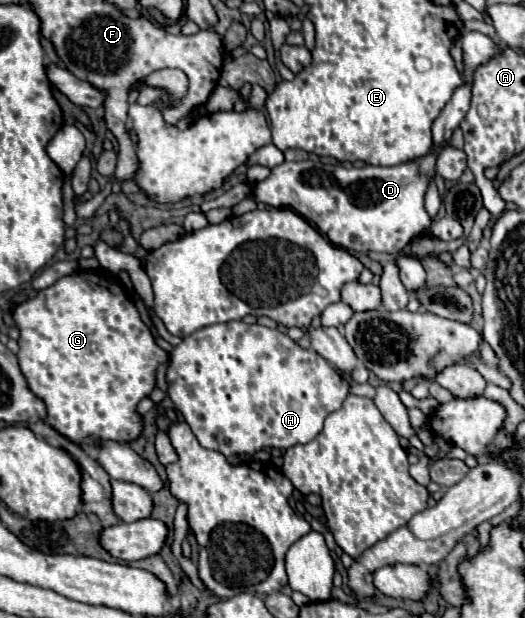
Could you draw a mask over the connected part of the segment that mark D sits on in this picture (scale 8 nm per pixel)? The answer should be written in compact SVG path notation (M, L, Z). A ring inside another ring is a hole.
M472 78L464 82L432 124L432 148L426 156L392 168L348 168L324 162L284 162L254 186L254 200L274 208L290 208L312 222L328 240L352 252L400 252L414 238L430 230L432 220L424 208L424 194L436 174L436 156L470 108ZM370 200L370 202L354 202Z

